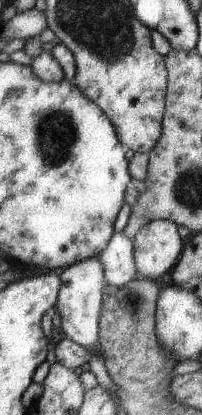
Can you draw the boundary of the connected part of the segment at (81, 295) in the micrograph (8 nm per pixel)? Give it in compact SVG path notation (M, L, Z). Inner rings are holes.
M92 256L60 270L59 277L60 288L57 292L54 310L58 312L60 317L63 336L88 350L90 356L87 362L90 366L89 371L94 374L98 385L103 385L109 389L111 380L102 364L97 335L102 290L104 290L105 285L102 264L98 262L98 256Z

